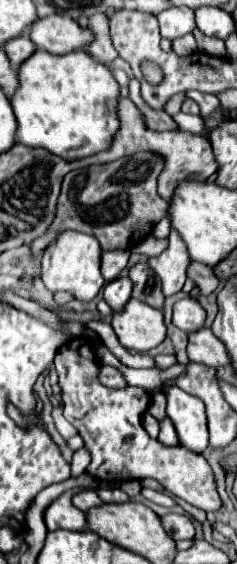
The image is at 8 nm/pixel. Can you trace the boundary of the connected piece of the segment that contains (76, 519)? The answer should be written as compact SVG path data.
M75 490L65 492L61 498L57 498L47 510L45 510L45 524L49 530L65 528L65 530L85 530L87 518L85 514L71 504L71 496Z

